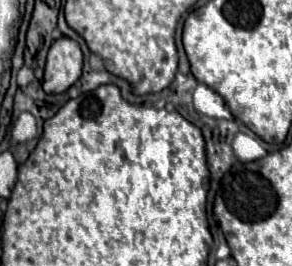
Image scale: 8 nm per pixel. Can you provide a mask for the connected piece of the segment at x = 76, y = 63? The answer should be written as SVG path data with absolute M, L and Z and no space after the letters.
M61 37L53 41L47 53L43 85L41 85L43 91L45 93L67 91L81 77L81 67L83 67L83 53L73 39Z

